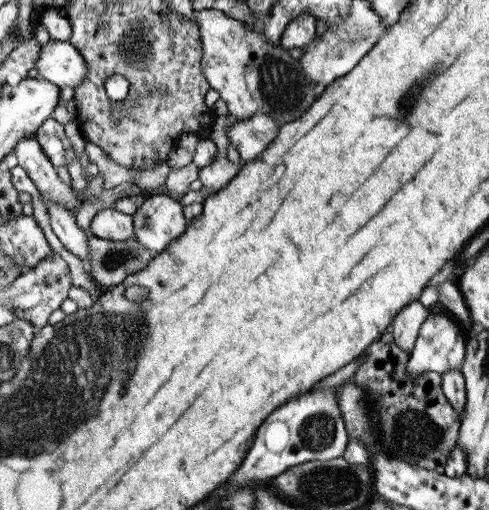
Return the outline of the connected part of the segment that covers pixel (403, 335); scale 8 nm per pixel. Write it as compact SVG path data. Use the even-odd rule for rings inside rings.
M419 301L405 305L392 319L390 325L395 343L401 349L411 352L418 338L419 330L430 314L430 309Z

